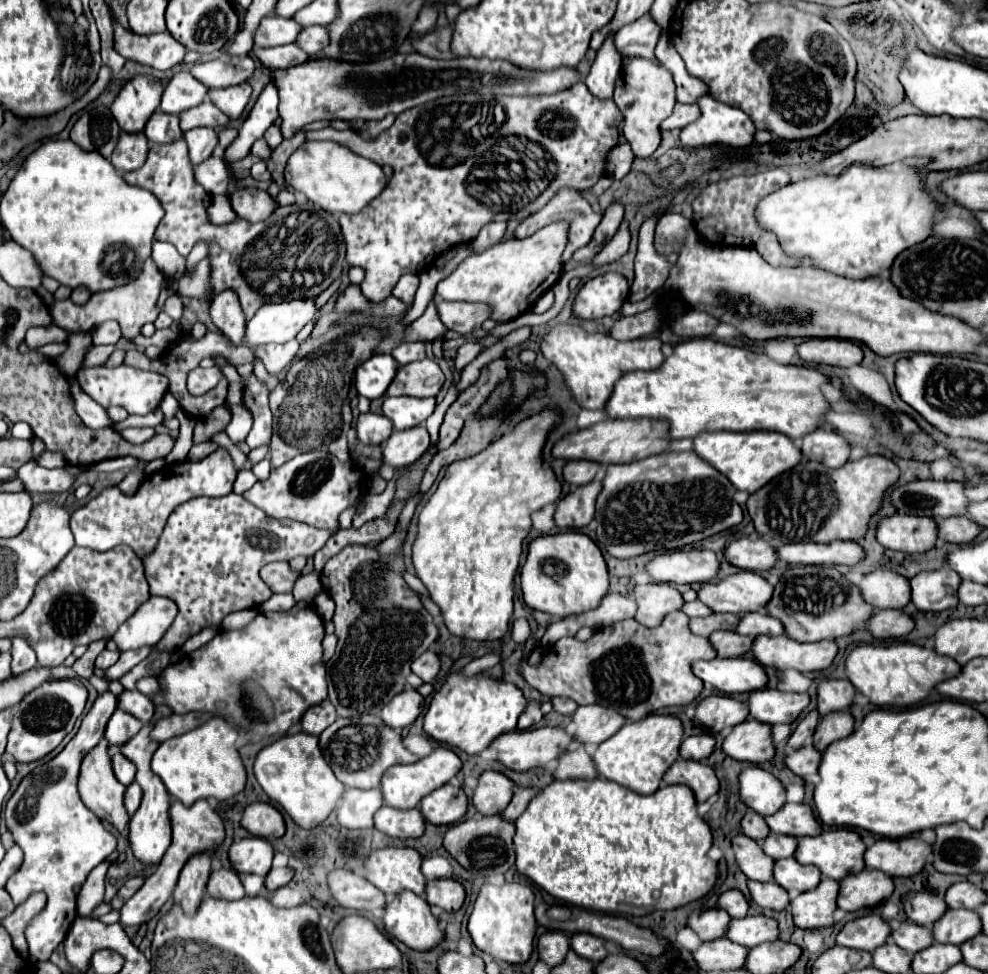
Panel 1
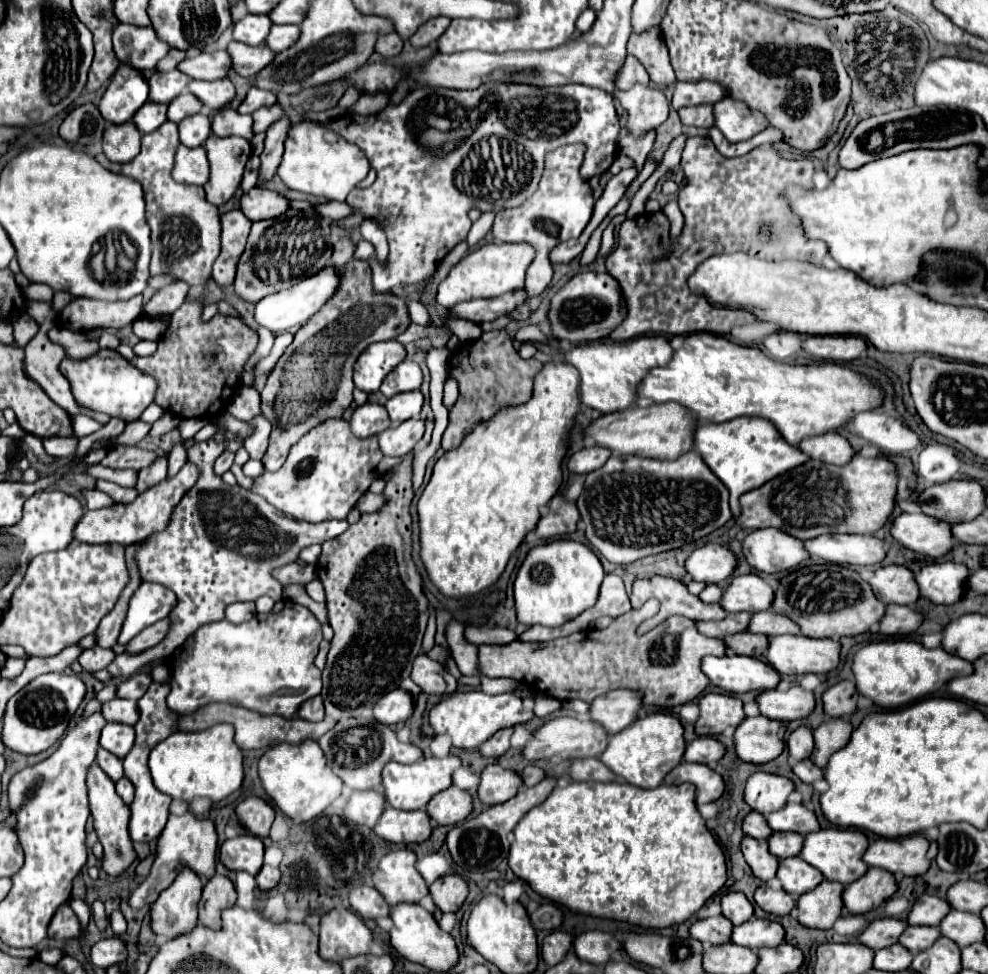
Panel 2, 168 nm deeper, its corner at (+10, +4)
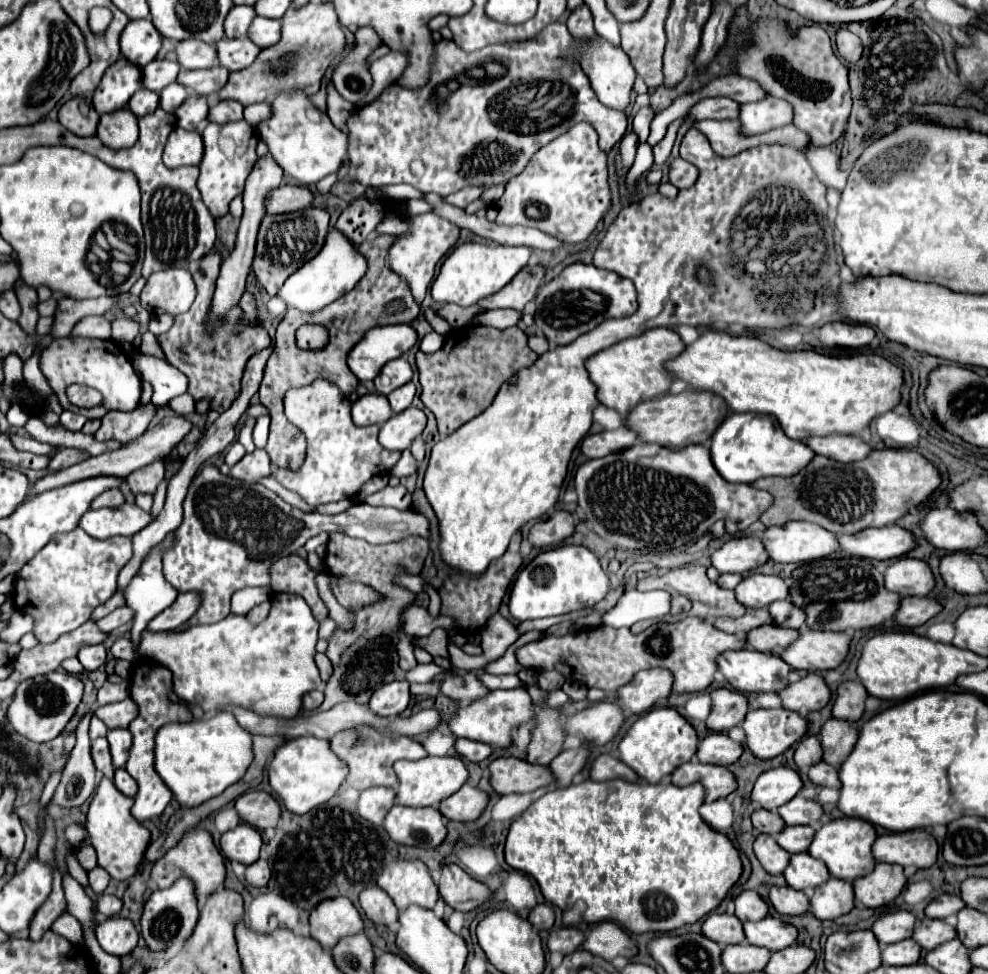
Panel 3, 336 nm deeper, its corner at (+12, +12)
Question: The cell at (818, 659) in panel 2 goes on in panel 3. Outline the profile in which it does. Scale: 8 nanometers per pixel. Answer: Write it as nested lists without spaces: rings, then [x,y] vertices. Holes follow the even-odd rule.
[[[802,629],[800,637],[780,651],[780,657],[792,669],[828,671],[836,669],[844,661],[848,645],[850,645],[848,633]]]

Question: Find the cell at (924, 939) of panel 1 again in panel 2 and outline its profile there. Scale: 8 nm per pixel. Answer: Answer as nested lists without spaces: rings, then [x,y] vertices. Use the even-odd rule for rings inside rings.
[[[908,927],[906,933],[902,933],[900,937],[900,943],[912,953],[920,953],[924,949],[928,949],[938,937],[940,937],[940,929],[938,927]]]

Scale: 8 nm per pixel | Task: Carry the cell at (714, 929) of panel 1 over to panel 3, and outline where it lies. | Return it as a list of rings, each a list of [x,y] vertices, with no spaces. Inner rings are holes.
[[[712,913],[708,919],[702,923],[702,935],[724,945],[732,943],[742,943],[744,941],[744,931],[740,919],[728,913]]]

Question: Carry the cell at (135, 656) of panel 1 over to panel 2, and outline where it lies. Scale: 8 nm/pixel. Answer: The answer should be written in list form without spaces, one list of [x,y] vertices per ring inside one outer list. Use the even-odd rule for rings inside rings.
[[[162,619],[162,621],[154,623],[154,625],[146,627],[144,631],[140,631],[140,633],[128,643],[128,651],[130,651],[130,653],[140,653],[140,651],[146,651],[146,649],[158,645],[158,643],[166,637],[168,629],[170,629],[170,619]]]

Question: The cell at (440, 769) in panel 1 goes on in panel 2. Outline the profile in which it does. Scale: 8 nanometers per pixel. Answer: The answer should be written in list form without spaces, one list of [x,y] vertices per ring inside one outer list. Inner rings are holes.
[[[454,755],[448,757],[424,757],[418,763],[412,765],[400,765],[400,763],[388,763],[382,771],[384,777],[384,793],[386,793],[386,801],[388,805],[392,805],[394,809],[402,809],[402,811],[416,811],[416,809],[424,809],[430,801],[430,797],[438,795],[440,791],[448,789],[452,785],[452,773],[460,767],[460,759]]]

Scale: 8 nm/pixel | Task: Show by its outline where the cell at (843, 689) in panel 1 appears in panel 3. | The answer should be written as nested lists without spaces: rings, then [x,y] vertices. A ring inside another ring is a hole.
[[[846,681],[838,687],[838,697],[832,707],[832,715],[836,719],[858,721],[864,713],[864,699],[868,697],[866,689],[858,681]]]

